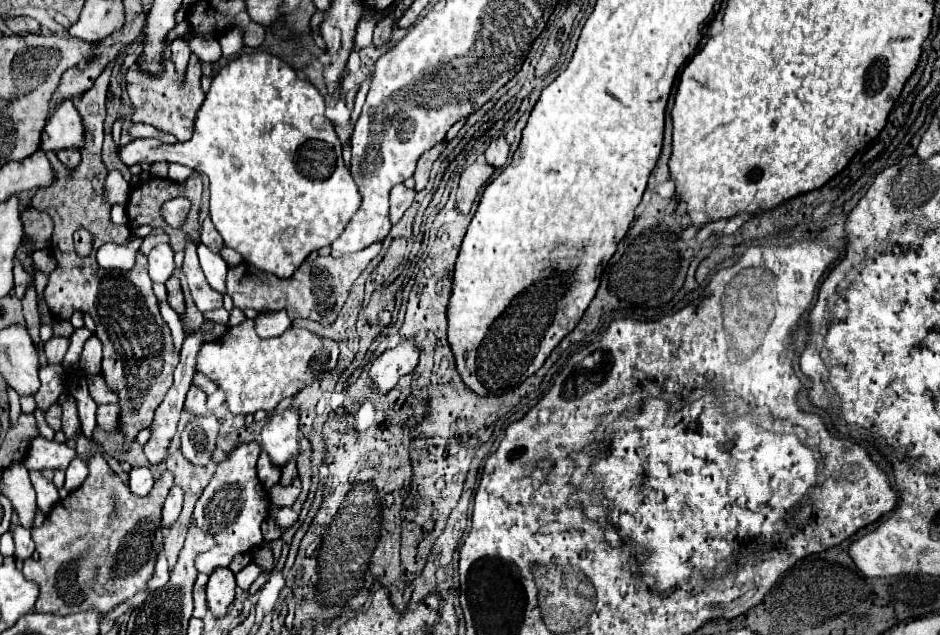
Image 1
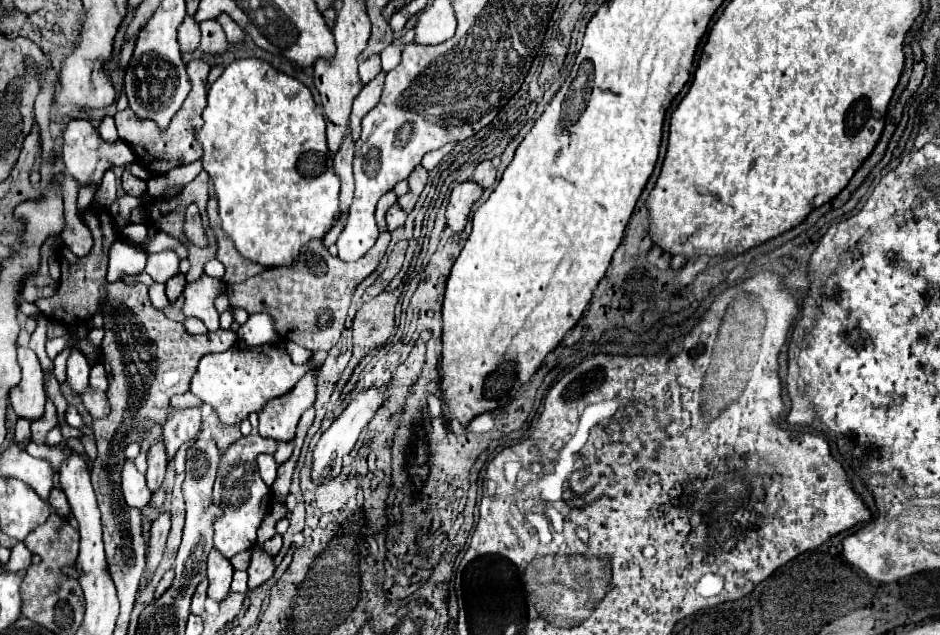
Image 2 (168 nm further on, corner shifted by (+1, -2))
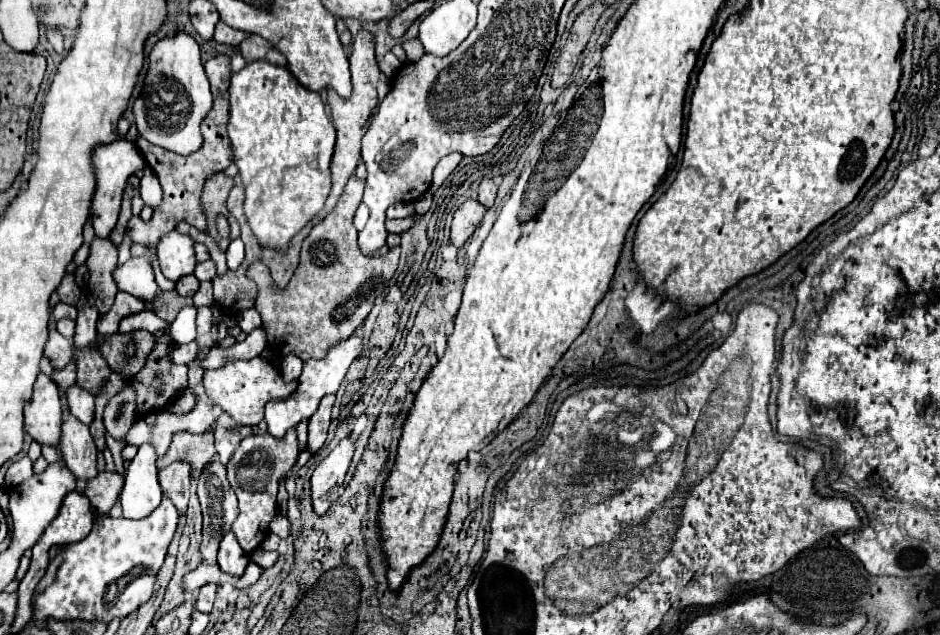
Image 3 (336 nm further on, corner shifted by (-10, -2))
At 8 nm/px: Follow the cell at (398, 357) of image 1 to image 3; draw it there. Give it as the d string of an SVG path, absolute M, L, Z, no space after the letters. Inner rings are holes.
M353 435L343 437L337 447L315 467L311 475L311 497L313 507L319 515L323 515L339 497L345 473L355 453L355 441L357 439Z

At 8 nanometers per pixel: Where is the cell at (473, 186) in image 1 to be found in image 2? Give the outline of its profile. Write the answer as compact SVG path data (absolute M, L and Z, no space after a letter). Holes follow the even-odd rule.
M466 181L454 187L450 195L450 203L446 207L446 225L454 233L460 233L466 227L470 209L480 197L482 197L482 189L474 181Z

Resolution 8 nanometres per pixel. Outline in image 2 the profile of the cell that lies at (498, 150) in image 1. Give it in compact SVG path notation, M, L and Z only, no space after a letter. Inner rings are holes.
M482 161L482 163L476 167L476 171L474 171L474 181L476 181L480 187L484 187L484 189L488 189L488 187L496 181L496 169L494 169L492 161Z

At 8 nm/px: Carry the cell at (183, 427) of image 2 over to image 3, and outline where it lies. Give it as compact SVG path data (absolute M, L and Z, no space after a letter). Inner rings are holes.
M185 461L171 463L159 471L159 483L163 493L173 501L179 513L185 513L189 501L189 483L191 483L191 467Z

